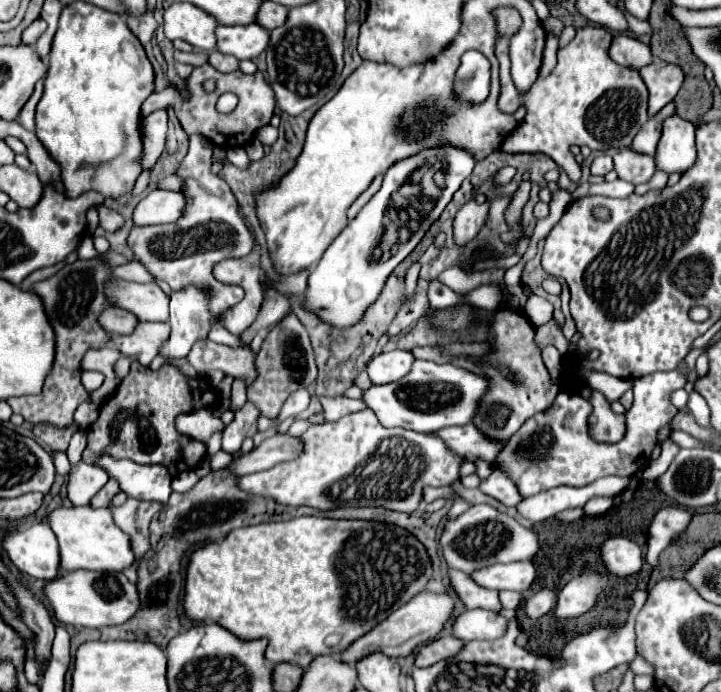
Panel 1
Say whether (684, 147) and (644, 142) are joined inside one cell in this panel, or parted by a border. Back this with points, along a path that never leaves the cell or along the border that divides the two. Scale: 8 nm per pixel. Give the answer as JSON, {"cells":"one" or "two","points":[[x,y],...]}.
{"cells":"two","points":[[655,157],[657,145],[660,143],[664,120],[667,119],[668,116],[671,116],[673,113],[675,113]]}

